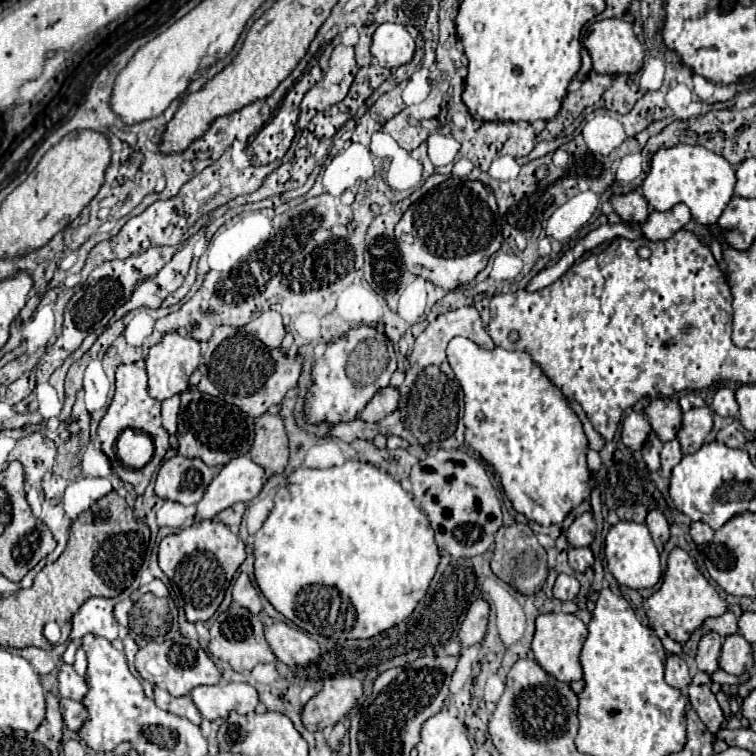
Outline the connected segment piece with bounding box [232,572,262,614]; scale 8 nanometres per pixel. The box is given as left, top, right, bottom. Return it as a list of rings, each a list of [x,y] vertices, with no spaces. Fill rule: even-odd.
[[[240,574],[238,580],[234,582],[234,588],[232,588],[232,598],[234,602],[238,602],[240,606],[248,608],[252,614],[258,614],[262,610],[262,604],[260,604],[260,596],[256,592],[256,588],[252,586],[248,574]]]

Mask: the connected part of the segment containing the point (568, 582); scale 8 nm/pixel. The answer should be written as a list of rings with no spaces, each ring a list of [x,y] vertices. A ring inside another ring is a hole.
[[[558,574],[556,578],[556,584],[554,584],[554,598],[560,600],[560,602],[566,602],[566,600],[574,600],[576,594],[580,590],[580,584],[574,576],[568,576],[568,574]]]

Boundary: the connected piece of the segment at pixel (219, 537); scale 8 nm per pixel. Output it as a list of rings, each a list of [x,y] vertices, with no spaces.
[[[202,520],[202,522],[194,522],[192,526],[180,530],[178,534],[170,534],[160,542],[160,552],[158,552],[158,562],[162,572],[170,578],[170,586],[174,590],[176,596],[182,598],[184,602],[184,612],[188,622],[196,622],[202,620],[206,622],[216,608],[220,606],[226,588],[230,586],[230,580],[234,576],[234,572],[238,570],[238,566],[244,562],[246,552],[244,552],[244,542],[220,520]]]

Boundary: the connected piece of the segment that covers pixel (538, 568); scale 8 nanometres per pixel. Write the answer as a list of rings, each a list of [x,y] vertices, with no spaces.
[[[510,524],[510,526],[502,526],[496,532],[496,550],[492,556],[492,572],[522,594],[536,594],[542,588],[544,574],[548,576],[546,550],[538,544],[528,524]]]

